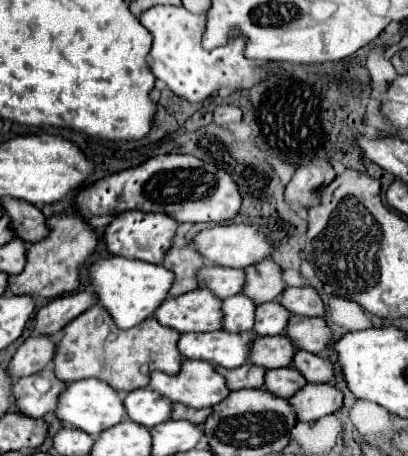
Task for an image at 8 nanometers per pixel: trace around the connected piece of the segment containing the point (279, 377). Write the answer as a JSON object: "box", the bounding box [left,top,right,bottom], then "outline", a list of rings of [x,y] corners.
{"box":[266,367,306,399],"outline":[[[294,367],[266,371],[266,389],[270,389],[278,397],[290,399],[290,395],[296,395],[304,385],[306,385],[304,375],[300,375],[300,371]]]}

